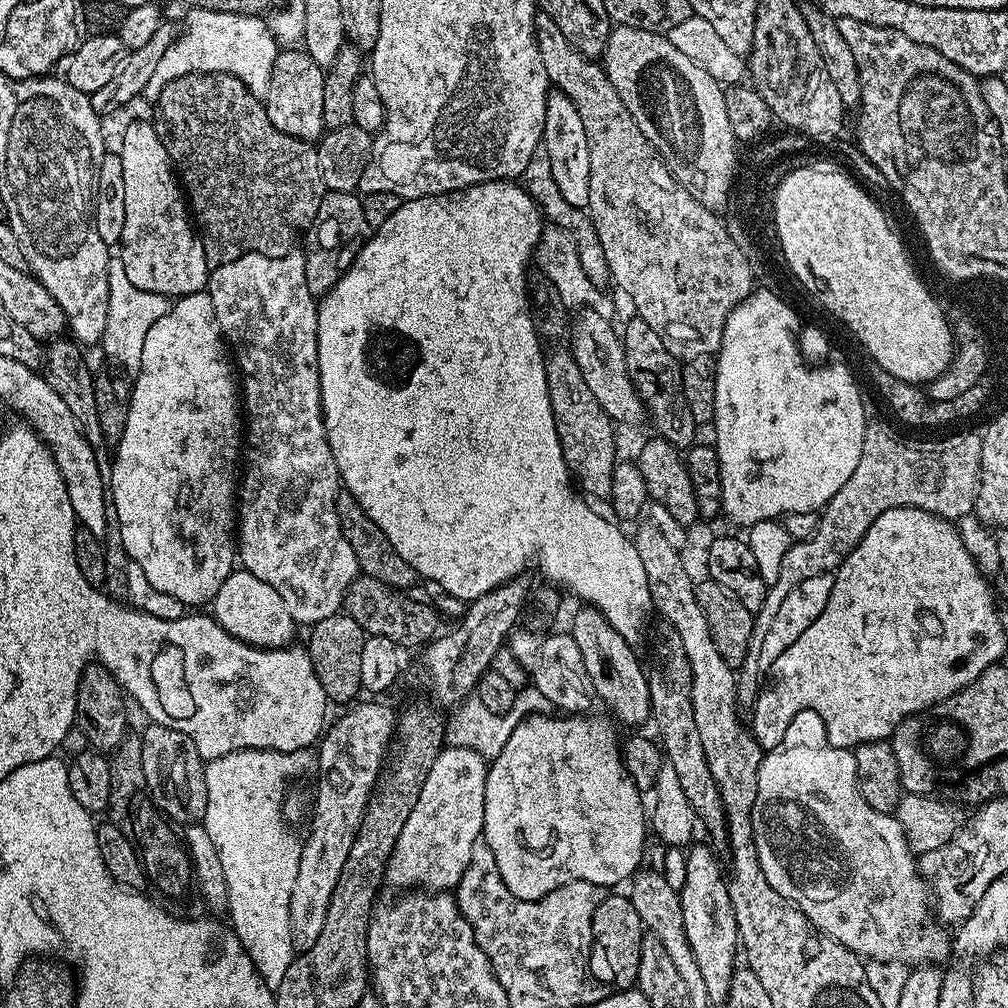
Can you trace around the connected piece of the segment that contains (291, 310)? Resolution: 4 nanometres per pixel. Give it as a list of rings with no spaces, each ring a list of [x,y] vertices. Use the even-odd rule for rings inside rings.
[[[293,250],[284,256],[267,256],[257,252],[247,252],[245,256],[234,258],[234,262],[215,265],[208,277],[207,294],[214,302],[214,310],[218,318],[218,326],[226,341],[227,347],[234,353],[234,364],[242,377],[242,408],[246,413],[246,444],[252,447],[252,469],[248,477],[243,477],[238,488],[238,560],[243,571],[262,578],[262,582],[270,582],[278,594],[282,594],[282,602],[290,606],[290,614],[297,625],[311,626],[322,622],[322,618],[330,618],[341,611],[344,595],[348,587],[361,575],[360,563],[344,536],[340,525],[342,519],[338,501],[342,496],[340,471],[334,462],[334,454],[328,445],[328,435],[324,425],[324,411],[320,401],[320,371],[318,370],[318,318],[316,317],[317,301],[312,295],[306,278],[306,256],[303,251]]]

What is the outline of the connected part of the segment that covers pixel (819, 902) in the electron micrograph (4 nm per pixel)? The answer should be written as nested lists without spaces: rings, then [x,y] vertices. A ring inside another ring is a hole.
[[[790,744],[771,749],[765,755],[758,770],[758,782],[754,789],[754,808],[758,816],[760,812],[760,821],[757,819],[754,824],[756,857],[760,860],[760,868],[764,871],[764,876],[770,882],[772,889],[782,898],[795,904],[797,908],[801,908],[808,921],[819,932],[846,946],[861,958],[882,962],[902,962],[909,966],[932,966],[940,962],[936,960],[946,959],[948,944],[950,948],[950,936],[943,932],[945,929],[934,919],[929,881],[925,877],[924,880],[920,877],[920,868],[916,865],[917,857],[913,853],[911,844],[908,843],[908,835],[902,830],[895,815],[874,810],[874,806],[870,806],[870,802],[866,802],[866,798],[860,793],[860,783],[856,777],[855,751],[844,746],[819,748],[816,744]]]

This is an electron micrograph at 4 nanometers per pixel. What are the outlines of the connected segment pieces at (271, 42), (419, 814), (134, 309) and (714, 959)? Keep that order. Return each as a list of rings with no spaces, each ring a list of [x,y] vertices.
[[[188,8],[186,14],[188,25],[183,25],[180,36],[159,60],[159,65],[151,75],[143,95],[155,98],[176,78],[195,72],[225,72],[237,76],[255,96],[267,97],[270,90],[270,74],[274,70],[278,51],[272,31],[268,29],[267,19],[263,15],[243,16],[201,8]]]
[[[469,748],[440,749],[384,869],[389,885],[404,888],[400,890],[452,890],[460,883],[466,866],[470,866],[474,842],[482,839],[484,831],[488,766],[485,756]]]
[[[118,254],[111,255],[107,266],[107,285],[110,289],[109,313],[106,330],[103,331],[101,347],[121,369],[139,371],[142,360],[142,345],[151,326],[171,308],[171,299],[152,291],[138,290],[125,272],[125,263]]]
[[[694,847],[687,849],[689,852],[688,861],[684,864],[684,885],[681,883],[678,891],[690,944],[696,950],[696,961],[702,965],[708,983],[708,999],[724,1002],[728,999],[728,987],[738,964],[736,915],[730,902],[728,881],[723,875],[720,877],[719,862],[712,860],[710,849]]]

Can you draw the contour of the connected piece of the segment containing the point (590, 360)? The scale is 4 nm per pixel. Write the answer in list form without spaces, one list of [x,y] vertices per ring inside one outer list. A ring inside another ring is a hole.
[[[584,310],[570,324],[570,351],[578,362],[578,370],[582,370],[582,378],[586,378],[586,386],[590,386],[594,398],[606,410],[606,414],[617,425],[645,423],[646,409],[640,393],[632,384],[632,376],[626,366],[624,341],[615,328],[600,310]]]

